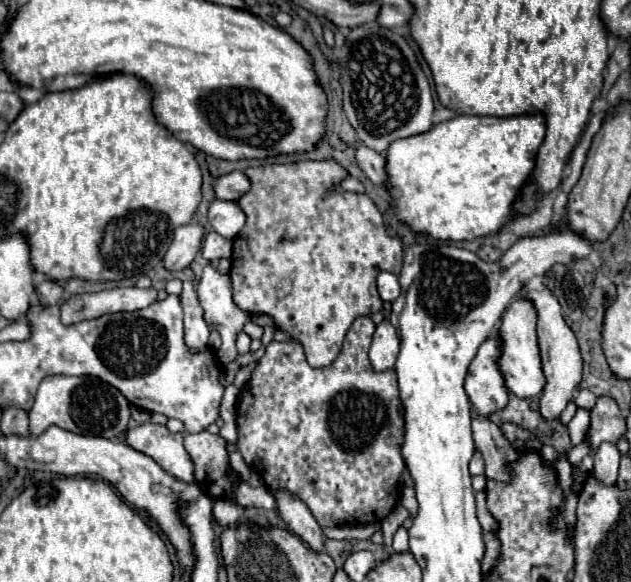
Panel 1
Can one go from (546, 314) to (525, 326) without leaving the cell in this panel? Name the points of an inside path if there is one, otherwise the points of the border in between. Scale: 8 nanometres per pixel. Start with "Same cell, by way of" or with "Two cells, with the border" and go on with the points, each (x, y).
Two cells, with the border (521, 297), (526, 299), (526, 302), (530, 302), (537, 312), (536, 330), (542, 357), (542, 368), (546, 377), (545, 388), (540, 398), (538, 398)

